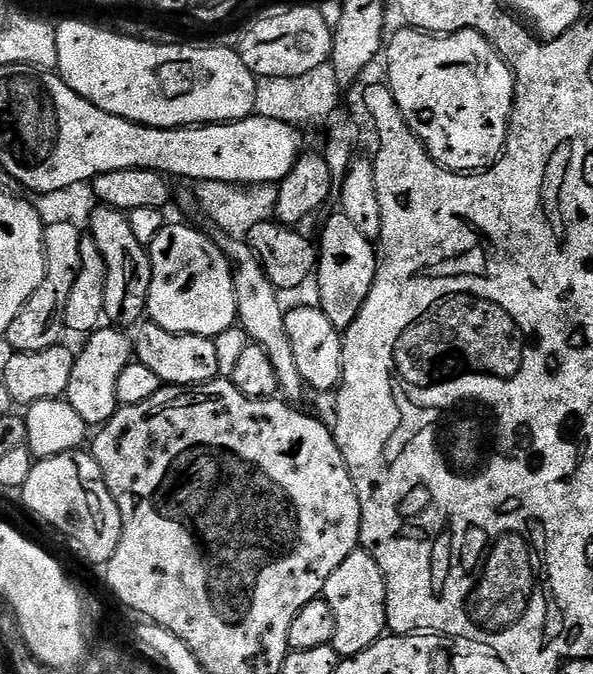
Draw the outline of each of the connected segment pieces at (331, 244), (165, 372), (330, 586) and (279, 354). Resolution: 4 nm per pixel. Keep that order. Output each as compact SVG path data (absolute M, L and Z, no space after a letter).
M333 212L333 216L325 222L324 229L320 232L314 275L320 291L318 306L337 330L343 330L352 325L370 294L370 286L376 273L376 248L373 241L365 238L354 227L354 222L350 222L350 218L346 218L344 212Z
M151 322L141 323L135 332L135 359L142 366L154 370L154 374L158 374L161 385L189 388L192 384L205 384L220 376L216 341L213 337L178 334L170 330L162 330L162 326Z
M363 550L351 552L330 574L322 598L334 610L334 638L332 648L341 658L362 654L375 640L385 635L388 627L386 618L386 582L378 562Z
M221 235L218 240L220 249L224 251L224 255L228 257L233 270L232 281L234 282L234 298L236 299L236 319L239 327L244 329L244 333L248 335L249 341L258 346L262 346L262 350L266 350L266 354L270 354L270 362L274 366L274 374L280 383L278 392L285 401L300 402L306 393L306 385L302 374L298 374L298 366L294 359L294 350L290 350L290 338L286 338L286 322L284 321L284 311L282 306L278 306L278 298L276 297L277 289L270 282L270 278L266 278L264 267L260 265L260 260L256 256L256 251L252 249L251 244L243 239L236 239L232 236Z

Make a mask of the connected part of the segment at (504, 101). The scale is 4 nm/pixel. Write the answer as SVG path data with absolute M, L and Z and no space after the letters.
M407 26L401 27L401 29L401 32L394 33L392 41L389 39L386 44L386 53L389 58L388 79L386 83L388 89L392 92L392 97L402 114L402 118L406 118L410 130L414 130L414 134L424 143L428 153L442 167L448 168L451 172L463 172L465 174L476 174L481 170L487 169L489 165L500 159L504 145L508 143L508 121L512 118L512 100L516 97L516 78L512 74L512 69L509 68L508 63L498 54L498 50L494 50L492 43L477 32L457 30L451 34L429 34Z

